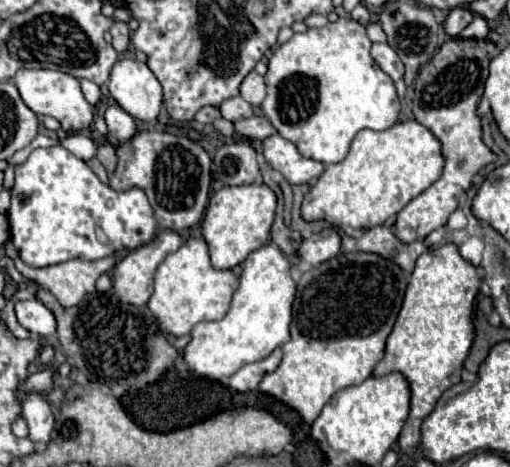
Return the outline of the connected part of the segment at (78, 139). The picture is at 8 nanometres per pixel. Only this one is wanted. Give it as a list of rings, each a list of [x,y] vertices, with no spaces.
[[[69,134],[65,140],[59,140],[59,144],[63,144],[69,152],[73,152],[77,158],[81,158],[85,162],[89,158],[93,158],[97,152],[97,146],[89,138],[89,134]]]

